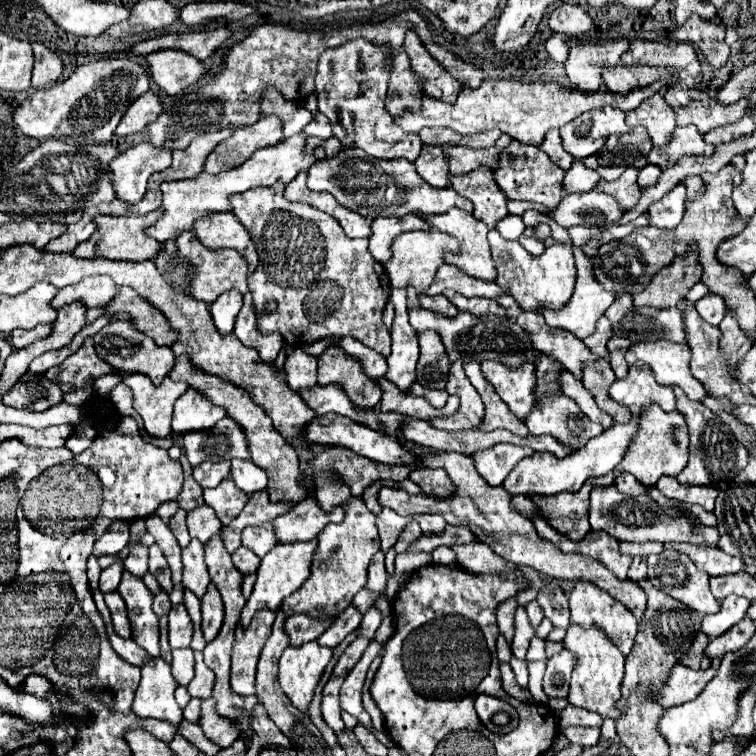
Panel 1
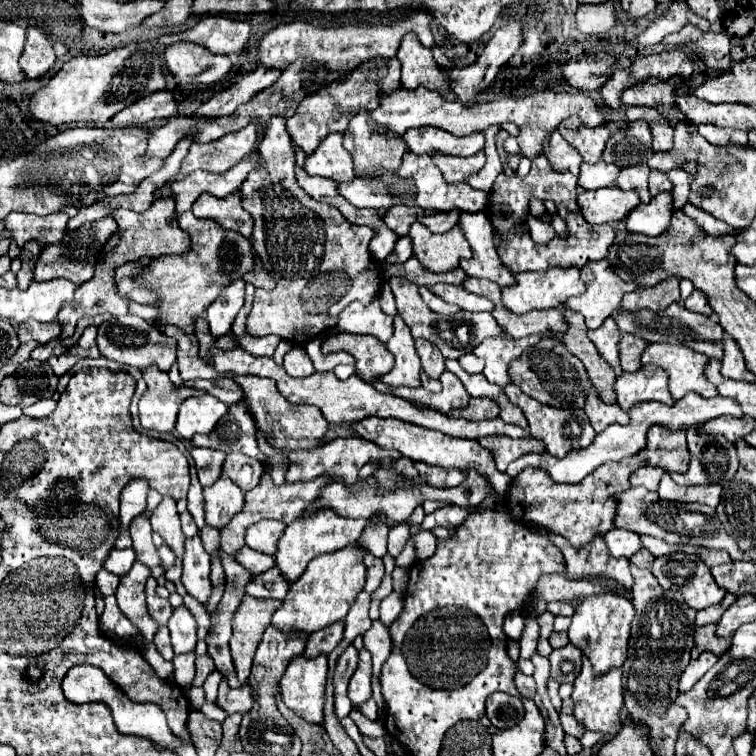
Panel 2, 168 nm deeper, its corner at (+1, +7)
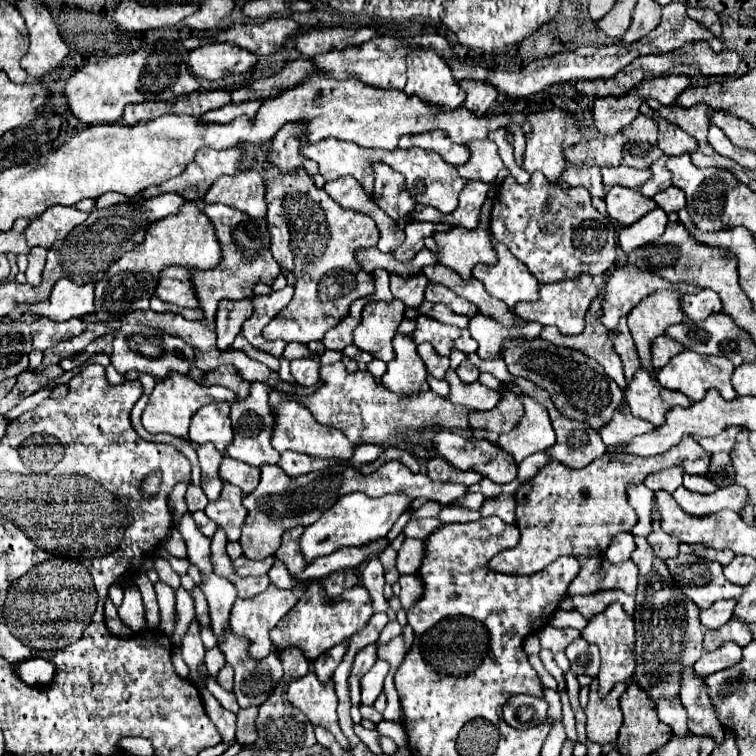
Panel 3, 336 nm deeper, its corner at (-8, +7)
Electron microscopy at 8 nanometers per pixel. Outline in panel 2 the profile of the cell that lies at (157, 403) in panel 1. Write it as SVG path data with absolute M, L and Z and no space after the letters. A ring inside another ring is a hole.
M155 367L145 369L143 379L147 381L147 391L139 401L139 419L143 429L173 431L177 421L177 411L183 399L205 393L199 389L173 385L169 381L169 375Z

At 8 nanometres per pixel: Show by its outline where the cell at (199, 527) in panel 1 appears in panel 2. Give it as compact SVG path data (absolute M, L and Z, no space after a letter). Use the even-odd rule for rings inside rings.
M207 525L203 529L203 533L199 533L199 535L201 535L201 541L203 541L205 551L215 557L219 553L219 529L213 529L213 527Z

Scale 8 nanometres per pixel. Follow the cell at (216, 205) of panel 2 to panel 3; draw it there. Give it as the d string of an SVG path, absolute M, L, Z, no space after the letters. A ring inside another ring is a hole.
M240 171L236 177L220 177L204 195L204 203L232 205L248 213L248 217L260 219L266 215L264 179L258 171Z

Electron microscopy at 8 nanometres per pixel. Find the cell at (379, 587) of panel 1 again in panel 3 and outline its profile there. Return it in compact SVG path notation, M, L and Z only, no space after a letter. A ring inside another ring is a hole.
M372 559L364 565L362 569L362 583L368 589L370 597L372 597L372 605L374 611L386 611L388 609L388 601L384 597L384 567L378 559Z

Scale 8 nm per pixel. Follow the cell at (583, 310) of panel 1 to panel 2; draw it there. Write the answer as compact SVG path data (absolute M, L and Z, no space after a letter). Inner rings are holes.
M607 259L585 265L581 277L587 283L587 291L571 297L565 307L581 313L589 329L601 327L601 323L621 307L623 295L641 287L635 285L635 281L623 281Z

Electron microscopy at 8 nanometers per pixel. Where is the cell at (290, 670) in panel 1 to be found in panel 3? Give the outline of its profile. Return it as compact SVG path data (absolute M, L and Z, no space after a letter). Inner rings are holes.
M308 671L304 677L288 685L286 697L296 709L300 709L308 717L312 725L322 725L336 737L336 741L344 749L348 749L348 741L338 725L338 715L336 715L338 697L336 697L332 679L322 683L318 681L314 671Z

